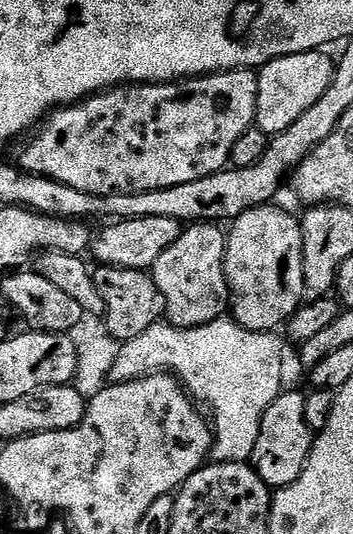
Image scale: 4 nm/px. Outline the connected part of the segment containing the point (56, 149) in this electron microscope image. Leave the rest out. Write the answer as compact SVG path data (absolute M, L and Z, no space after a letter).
M248 69L246 71L219 71L215 75L197 75L174 83L128 83L112 87L97 95L80 99L79 102L72 103L69 107L60 107L52 111L46 119L38 124L37 130L30 136L32 139L24 145L23 152L20 153L19 160L17 160L18 166L34 175L44 175L50 179L56 179L61 185L81 189L81 193L93 193L94 195L145 193L162 187L186 185L188 181L201 181L201 177L209 177L213 173L224 170L230 164L233 145L236 143L237 137L241 137L241 133L245 133L245 129L249 129L254 124L257 113L258 80L258 74L254 70Z

